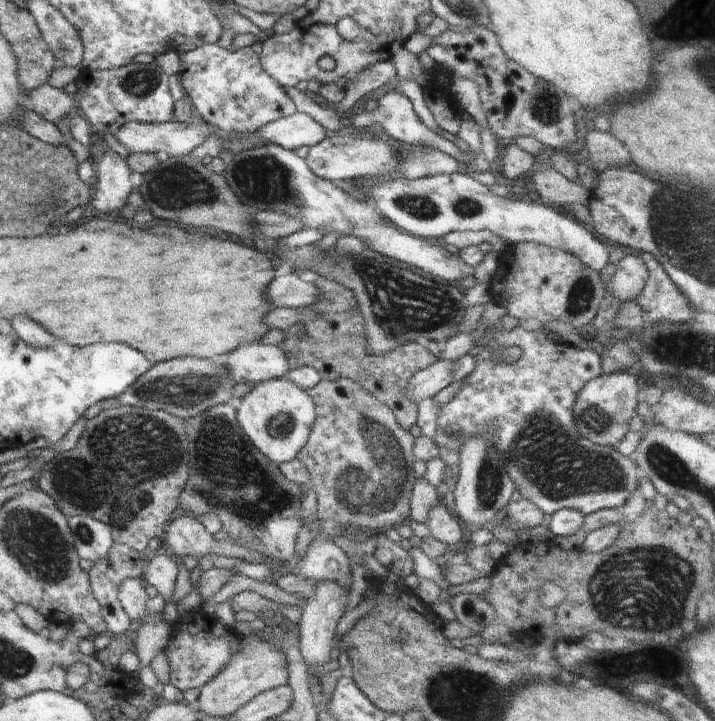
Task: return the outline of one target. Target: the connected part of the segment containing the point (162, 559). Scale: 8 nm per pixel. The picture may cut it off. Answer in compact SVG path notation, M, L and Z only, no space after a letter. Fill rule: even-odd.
M170 553L154 556L148 560L142 579L146 585L152 584L159 595L168 601L174 594L174 586L178 574L177 559Z

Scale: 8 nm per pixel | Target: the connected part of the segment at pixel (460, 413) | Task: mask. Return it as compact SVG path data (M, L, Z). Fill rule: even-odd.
M521 325L510 329L493 327L484 331L479 337L479 345L473 350L476 356L474 370L462 380L462 386L456 396L450 402L439 406L434 441L458 454L463 440L450 438L448 428L452 424L462 428L465 440L486 432L486 438L490 438L488 442L504 460L504 468L514 483L515 490L518 490L524 499L536 504L545 514L562 509L578 510L584 515L600 508L622 509L626 500L638 491L640 475L637 464L632 456L624 456L611 446L596 445L580 436L572 416L578 392L584 388L586 382L602 374L600 355L594 348L572 347L562 339L554 342L546 335L544 329L528 331ZM502 346L519 346L522 352L520 360L514 364L498 362L496 352Z

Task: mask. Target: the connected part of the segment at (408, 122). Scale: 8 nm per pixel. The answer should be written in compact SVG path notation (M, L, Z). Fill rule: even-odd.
M398 90L386 92L386 94L378 96L375 100L376 110L366 111L360 114L360 118L356 118L356 115L350 116L350 120L348 121L350 131L358 131L360 130L360 126L372 126L372 124L374 124L376 128L386 130L386 136L388 136L388 138L394 138L394 140L392 140L393 143L404 147L408 146L408 148L436 148L436 150L448 154L448 156L451 156L460 164L466 165L473 162L472 158L474 158L474 156L472 156L472 154L468 154L468 152L464 152L464 150L458 150L456 143L442 138L436 130L433 131L422 123L416 112L414 112L410 99L408 99L404 93ZM354 126L358 126L358 128L354 128Z

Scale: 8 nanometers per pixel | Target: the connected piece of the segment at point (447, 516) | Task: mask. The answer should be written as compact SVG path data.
M438 502L426 520L431 536L444 544L458 544L467 537L460 520L451 513L444 502Z

